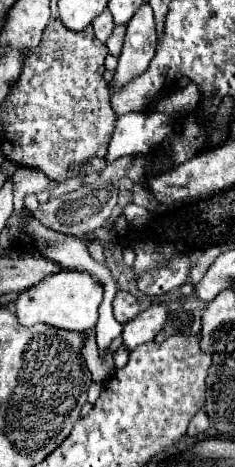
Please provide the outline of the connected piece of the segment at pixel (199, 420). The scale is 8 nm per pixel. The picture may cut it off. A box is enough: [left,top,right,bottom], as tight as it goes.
[187,410,209,436]

